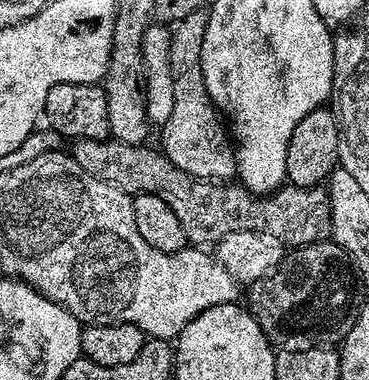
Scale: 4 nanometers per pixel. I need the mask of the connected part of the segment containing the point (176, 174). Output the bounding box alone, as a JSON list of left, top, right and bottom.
[72,138,220,246]

